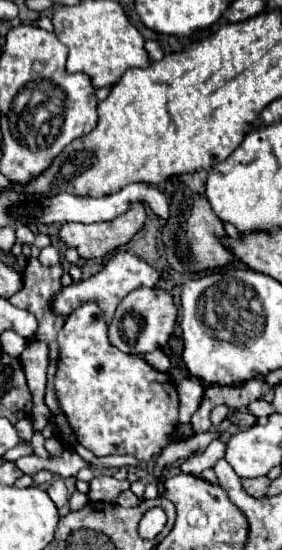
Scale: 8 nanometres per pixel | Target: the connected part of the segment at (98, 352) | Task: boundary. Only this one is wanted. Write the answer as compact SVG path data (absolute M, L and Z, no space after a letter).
M83 303L65 319L59 333L55 393L77 441L95 455L133 455L139 461L149 461L169 445L169 435L175 433L177 427L179 397L171 377L153 369L145 359L121 353L111 345L103 311L95 303Z

